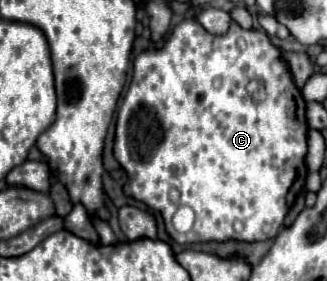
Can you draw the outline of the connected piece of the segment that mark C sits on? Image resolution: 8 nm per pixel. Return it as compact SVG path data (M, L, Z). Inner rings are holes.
M185 19L167 37L167 43L161 45L161 49L147 49L135 57L133 63L133 79L129 85L127 95L123 97L123 103L117 113L117 129L115 129L115 145L113 145L113 155L127 173L127 183L123 187L123 193L135 201L145 203L149 209L159 211L161 217L165 219L165 229L169 237L181 245L189 243L225 243L229 239L233 241L267 241L271 237L277 237L279 229L283 227L285 215L291 209L291 203L295 203L295 195L303 191L305 179L307 179L307 167L305 167L305 157L307 157L307 117L305 117L305 99L301 91L297 89L293 81L293 73L289 67L289 61L283 55L283 49L273 45L267 33L257 31L257 29L241 29L235 21L231 21L229 31L225 35L209 35L197 21ZM251 79L261 79L265 83L267 91L267 101L251 105L251 97L245 91L245 85ZM179 205L189 205L195 211L195 225L189 233L177 233L175 227L171 225L171 217L177 211Z

